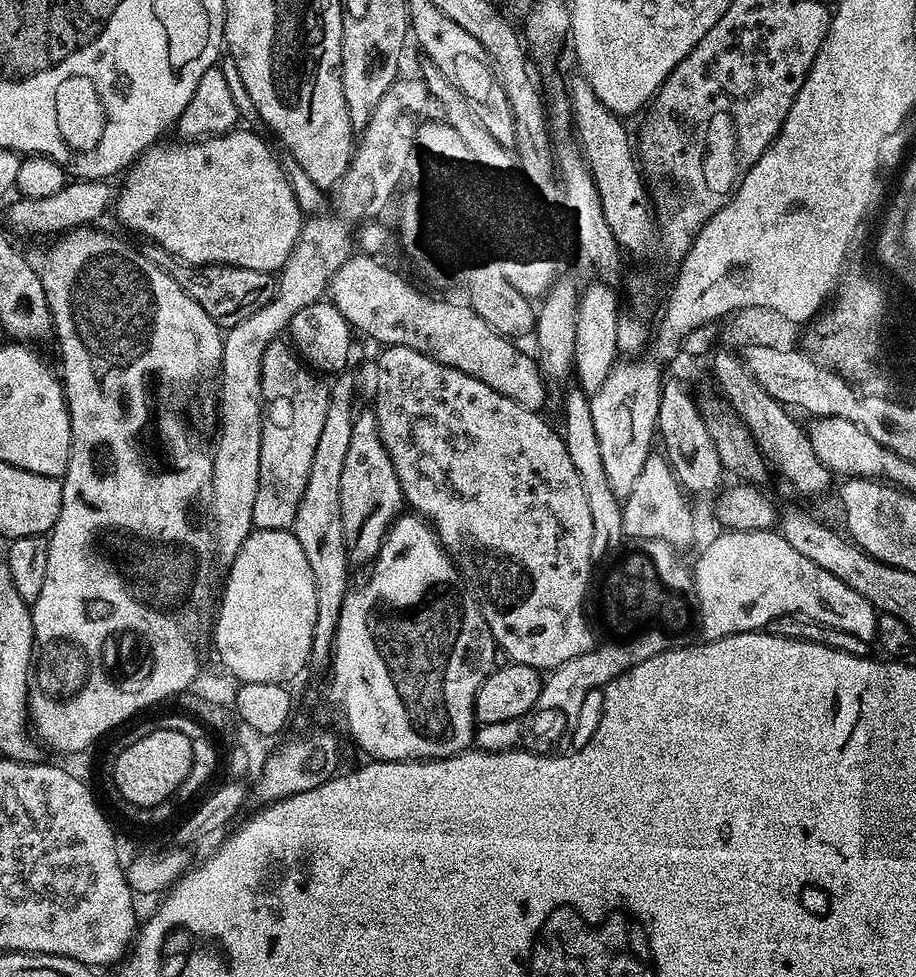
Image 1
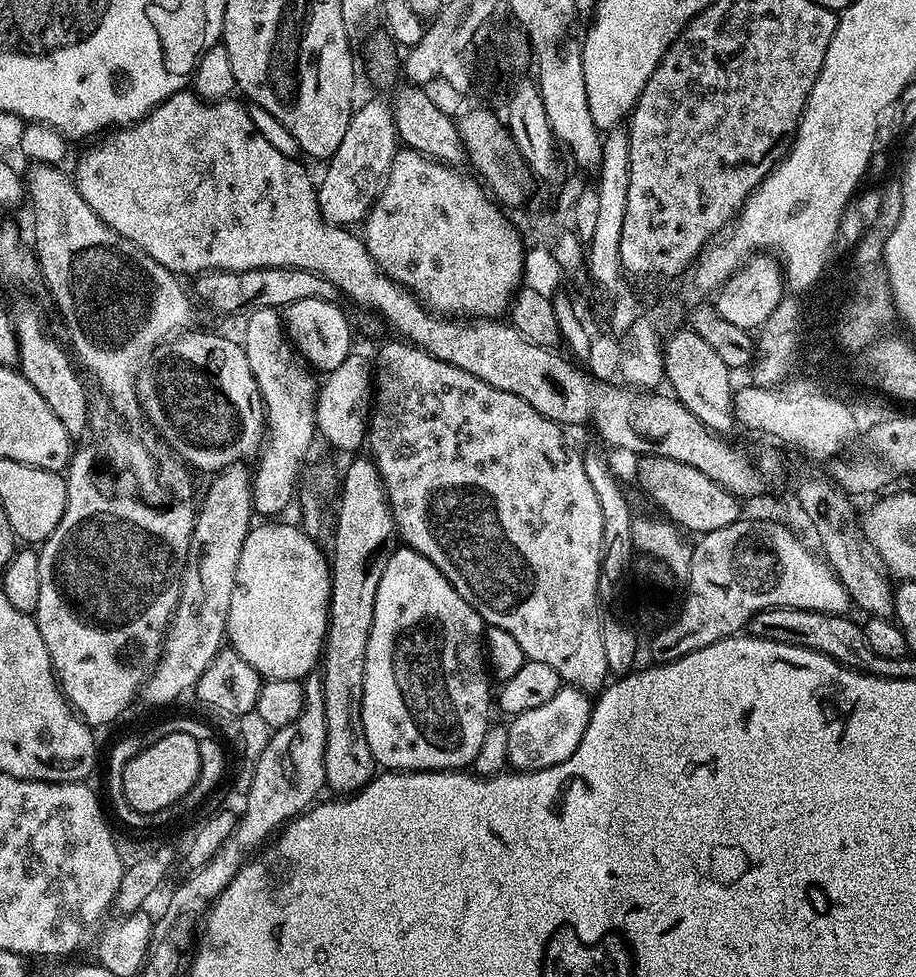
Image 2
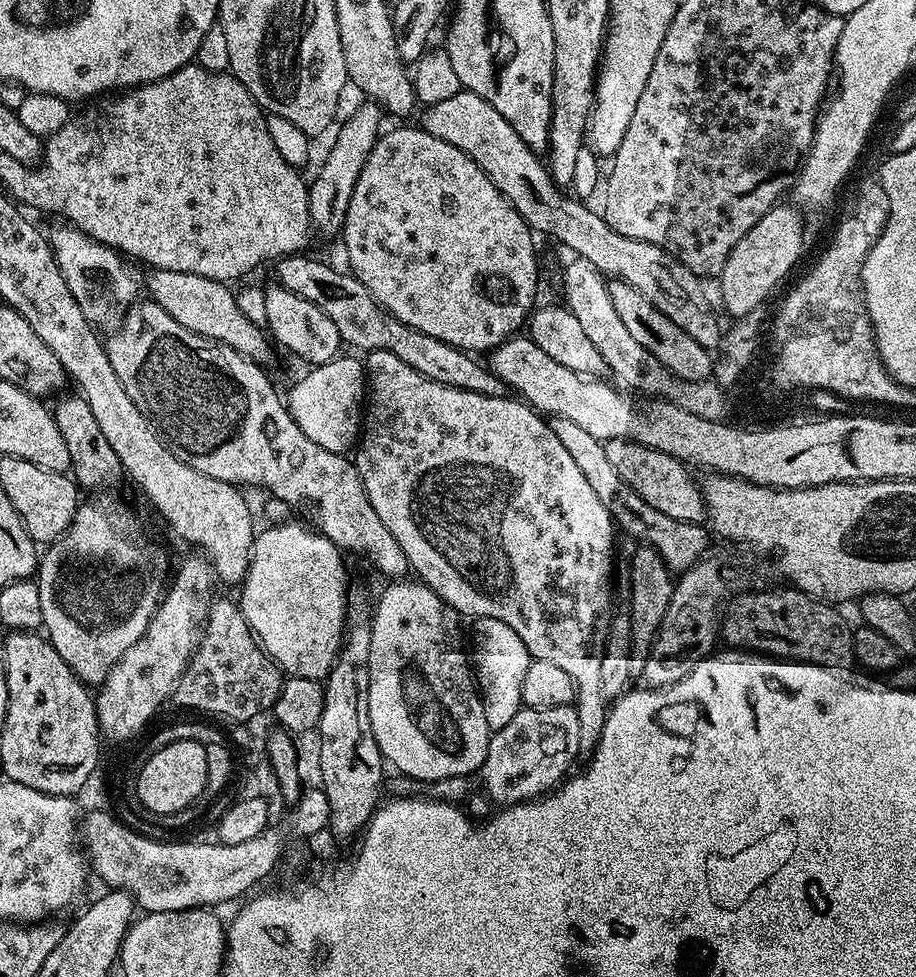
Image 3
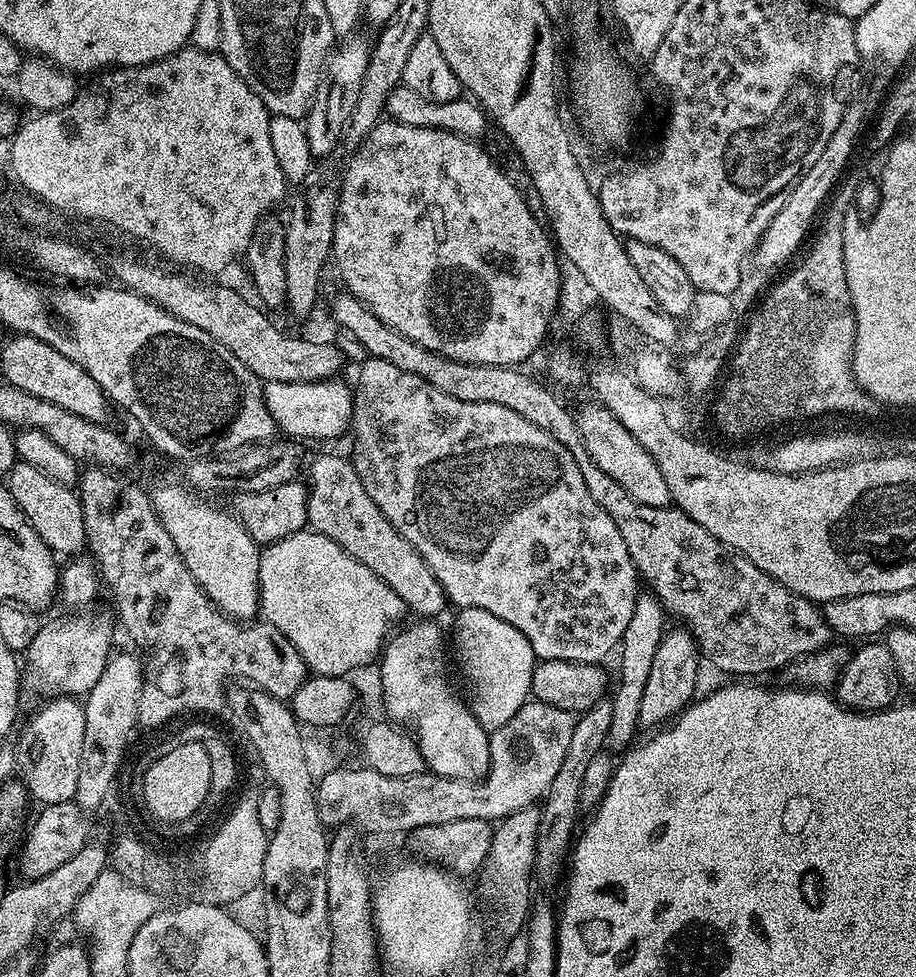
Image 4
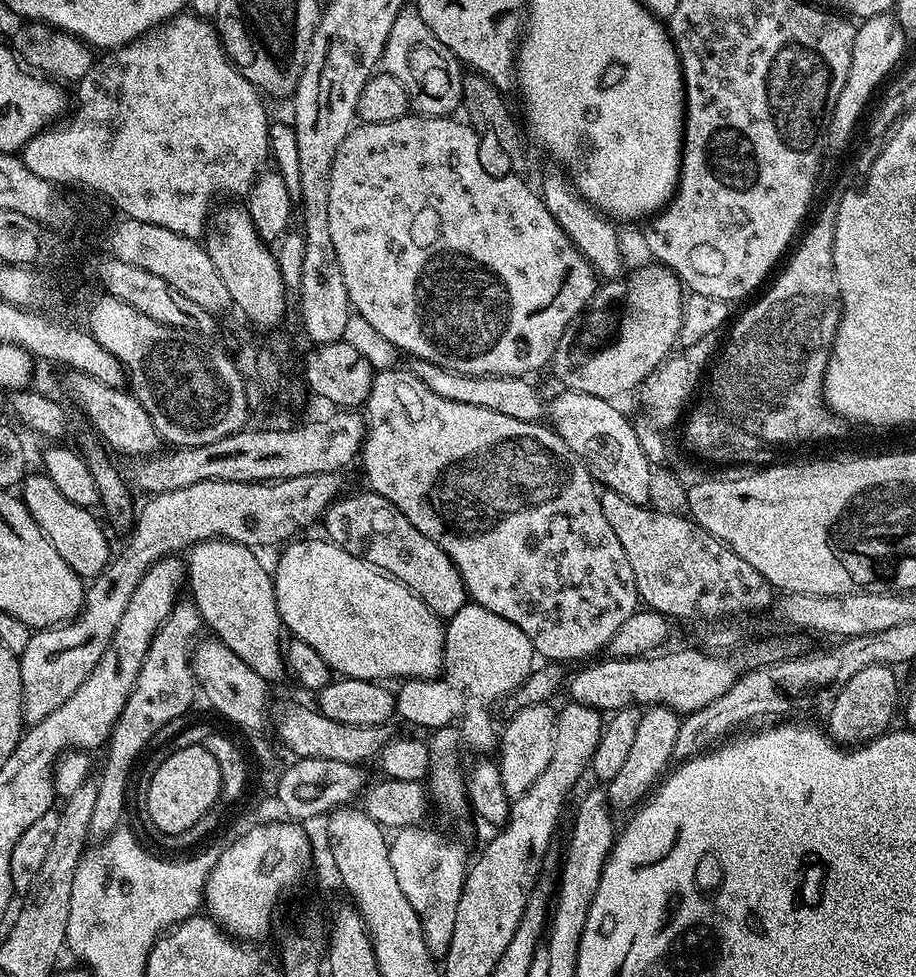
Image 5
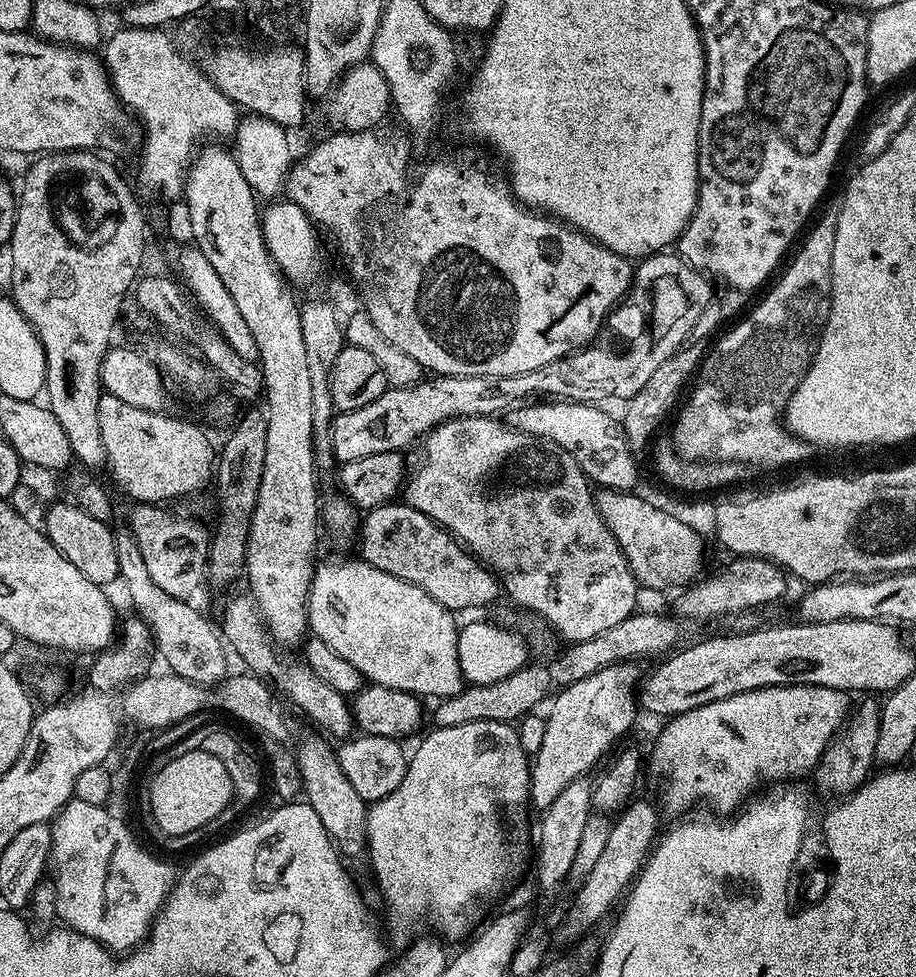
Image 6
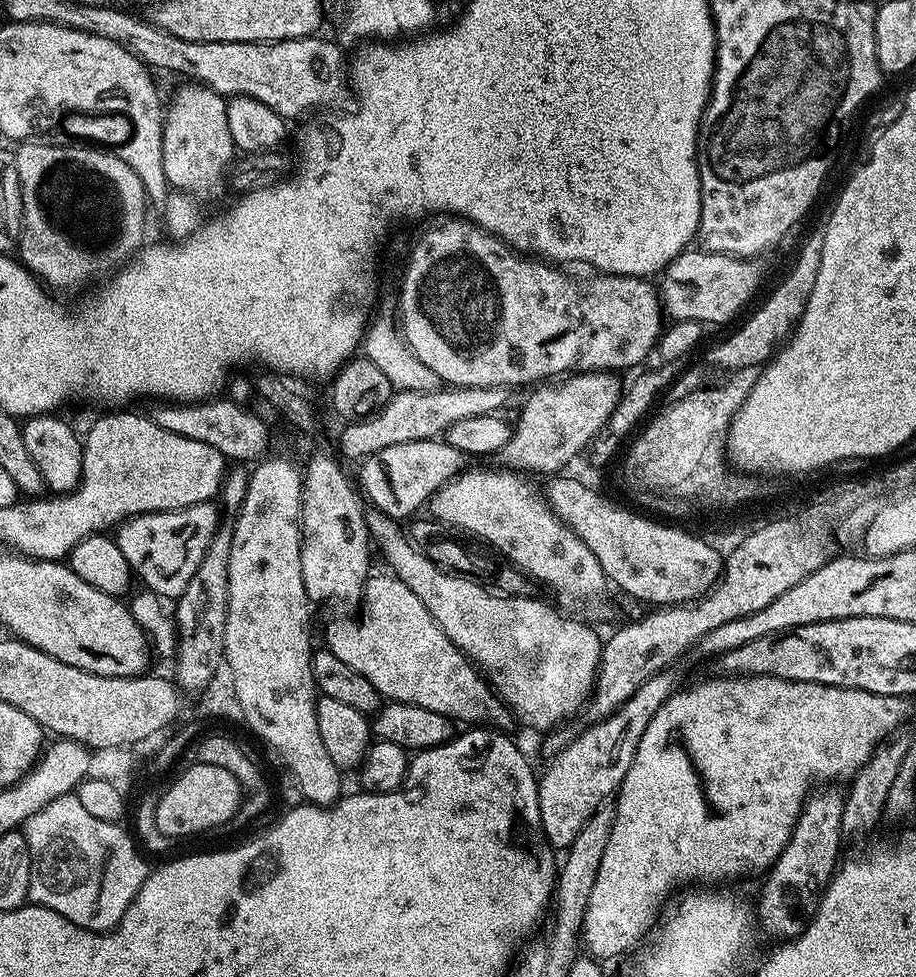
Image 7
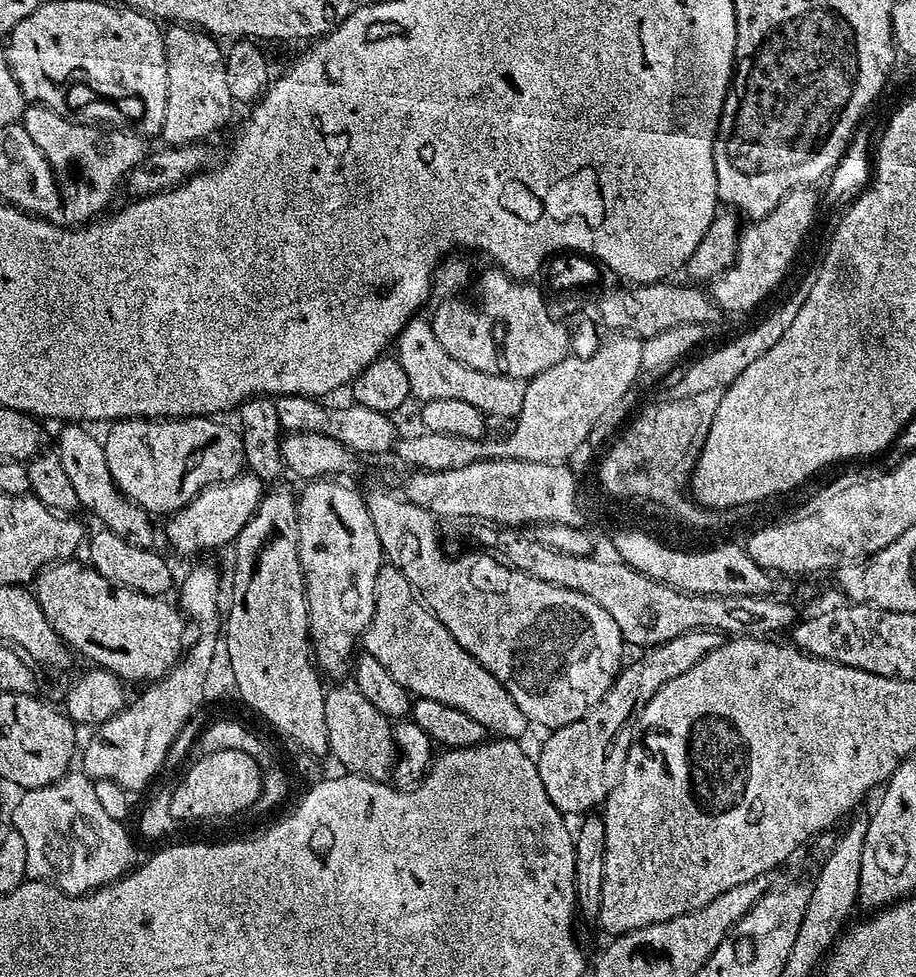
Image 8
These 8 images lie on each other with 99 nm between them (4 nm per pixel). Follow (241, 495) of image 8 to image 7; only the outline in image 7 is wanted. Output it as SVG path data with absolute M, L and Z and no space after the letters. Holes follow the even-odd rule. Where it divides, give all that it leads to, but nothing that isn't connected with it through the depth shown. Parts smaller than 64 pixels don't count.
M215 503L192 504L189 508L176 508L172 512L141 512L139 516L129 516L115 529L114 539L118 550L132 567L133 573L144 579L143 585L161 598L179 598L186 590L190 578L198 570L222 517L216 513Z

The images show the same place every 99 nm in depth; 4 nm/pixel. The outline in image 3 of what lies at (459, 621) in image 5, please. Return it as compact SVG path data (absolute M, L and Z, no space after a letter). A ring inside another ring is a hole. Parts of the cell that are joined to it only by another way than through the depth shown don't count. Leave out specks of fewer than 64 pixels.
M483 616L473 624L472 665L477 678L477 689L481 694L487 726L491 731L496 731L506 726L514 714L520 712L524 678L532 659L525 643L504 622Z

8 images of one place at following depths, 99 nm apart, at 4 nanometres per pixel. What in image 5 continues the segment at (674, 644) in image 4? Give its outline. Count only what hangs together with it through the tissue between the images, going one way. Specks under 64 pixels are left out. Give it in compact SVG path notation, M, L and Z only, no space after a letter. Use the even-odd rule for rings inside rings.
M657 705L643 709L630 754L627 755L622 770L606 784L609 808L617 813L618 811L627 813L629 810L635 809L655 789L671 763L679 726L679 715L671 708Z

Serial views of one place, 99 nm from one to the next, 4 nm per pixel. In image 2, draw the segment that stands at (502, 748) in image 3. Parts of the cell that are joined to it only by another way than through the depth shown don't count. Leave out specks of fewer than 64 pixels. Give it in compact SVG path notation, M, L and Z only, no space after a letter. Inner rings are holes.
M561 686L554 698L550 698L550 702L511 717L508 741L504 744L508 760L512 763L509 765L518 772L533 772L558 766L558 762L566 762L566 758L570 758L570 754L578 750L582 734L586 734L592 706L589 693L571 686Z

